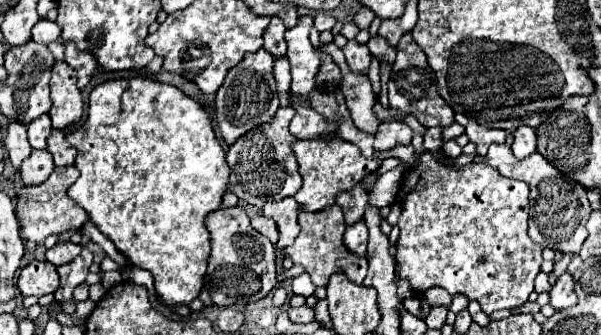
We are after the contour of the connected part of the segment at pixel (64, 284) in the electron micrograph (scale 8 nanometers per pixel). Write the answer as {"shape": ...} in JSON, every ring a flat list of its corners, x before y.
{"shape":[[83,247,83,251,79,253,77,259,73,259,73,263,57,267,59,277,61,277,61,287,55,291,55,299,65,305,63,311,69,315,75,311,71,309,71,293,79,283,85,281,85,277,89,275,91,263,93,263,93,253,87,247]]}

